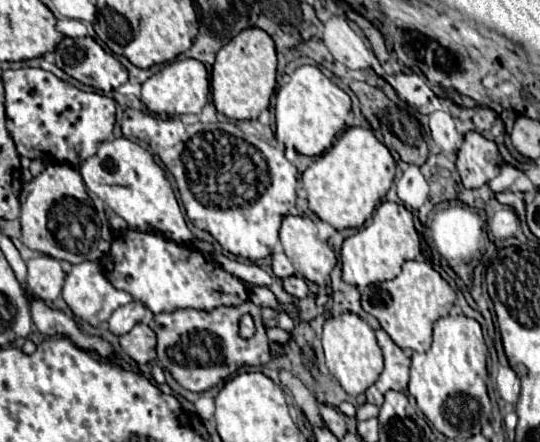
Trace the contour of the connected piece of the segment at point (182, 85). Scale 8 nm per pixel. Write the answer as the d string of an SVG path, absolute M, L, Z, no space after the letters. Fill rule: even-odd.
M176 59L166 63L158 73L154 73L146 83L142 83L142 103L152 113L168 113L168 115L198 115L202 107L208 103L210 81L206 67L196 59Z

